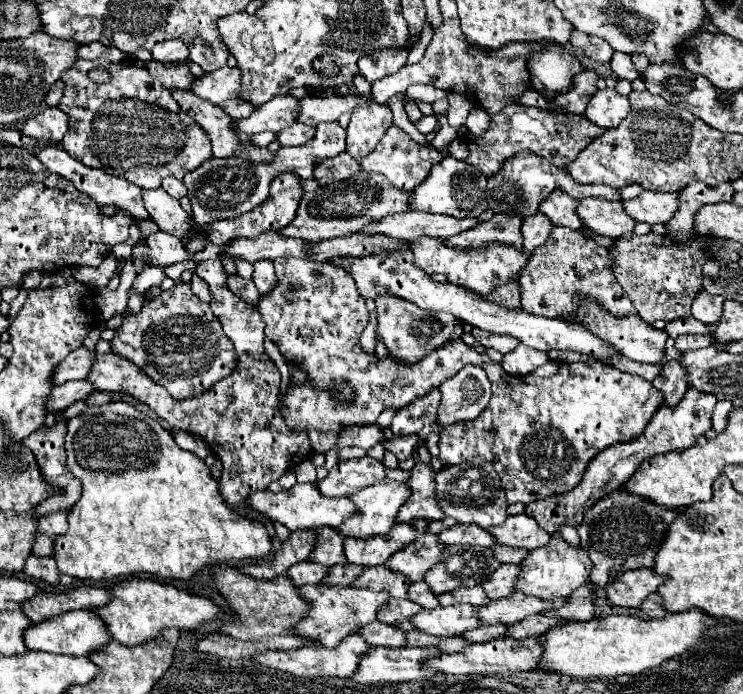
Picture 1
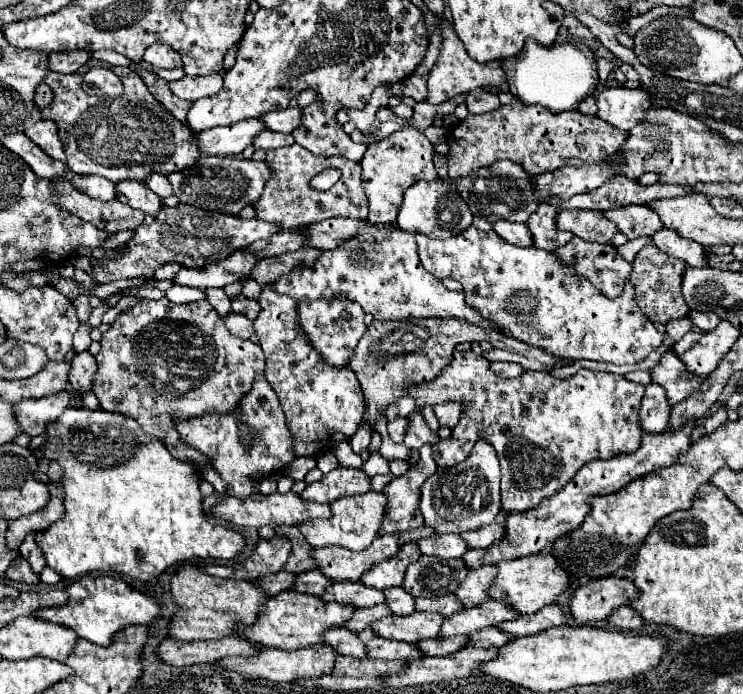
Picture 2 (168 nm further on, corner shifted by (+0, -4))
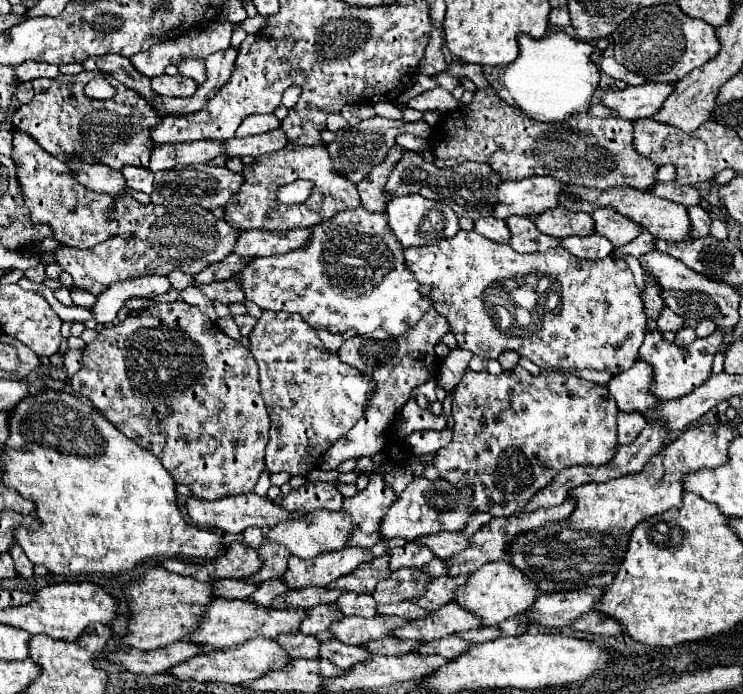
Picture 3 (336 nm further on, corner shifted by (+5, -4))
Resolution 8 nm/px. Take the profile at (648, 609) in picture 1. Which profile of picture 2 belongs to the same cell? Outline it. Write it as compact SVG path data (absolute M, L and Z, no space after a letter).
M630 605L618 607L614 613L610 613L610 619L606 619L606 621L610 625L614 625L616 629L624 629L624 631L634 631L644 625L644 619Z

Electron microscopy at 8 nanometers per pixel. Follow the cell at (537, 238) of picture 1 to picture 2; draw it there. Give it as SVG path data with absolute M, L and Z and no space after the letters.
M496 221L492 223L492 229L508 243L518 245L518 247L530 247L532 237L530 231L524 223L510 223L510 221Z

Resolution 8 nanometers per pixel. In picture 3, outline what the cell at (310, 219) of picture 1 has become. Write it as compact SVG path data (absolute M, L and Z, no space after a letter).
M229 253L229 257L225 257L223 261L213 263L207 269L203 269L201 273L197 273L195 275L195 285L213 283L213 281L225 281L225 279L233 277L235 273L243 271L249 261L251 261L251 257L241 257L237 253Z

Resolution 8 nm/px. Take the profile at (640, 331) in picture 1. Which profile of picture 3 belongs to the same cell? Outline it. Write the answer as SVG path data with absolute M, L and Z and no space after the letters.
M459 231L457 235L453 235L449 239L443 239L437 245L405 249L405 261L407 261L407 267L415 273L415 279L419 283L427 281L427 283L433 285L431 297L433 297L433 303L435 303L435 311L439 311L441 315L447 317L447 321L451 325L451 331L457 339L457 345L461 349L473 351L475 355L481 355L481 357L487 357L487 359L497 359L501 351L511 349L511 351L517 351L521 357L527 357L529 361L533 361L541 369L563 369L563 371L567 371L567 369L585 369L587 367L587 369L599 369L599 371L607 369L613 375L629 369L639 359L639 347L643 345L643 339L645 339L645 333L647 333L647 317L643 313L643 305L641 305L641 299L639 299L639 287L633 281L633 273L629 271L627 263L619 257L605 257L601 261L587 261L587 259L579 259L579 257L571 255L563 247L549 249L547 253L523 255L523 253L517 253L515 249L511 249L509 245L495 243L487 237L477 235L475 231Z

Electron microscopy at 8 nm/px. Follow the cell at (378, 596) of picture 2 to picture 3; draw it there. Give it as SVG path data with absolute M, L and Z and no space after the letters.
M309 587L309 589L297 589L289 591L283 597L277 597L273 601L275 609L285 607L315 607L321 603L335 603L337 597L341 597L345 591L341 589L321 589L321 587Z

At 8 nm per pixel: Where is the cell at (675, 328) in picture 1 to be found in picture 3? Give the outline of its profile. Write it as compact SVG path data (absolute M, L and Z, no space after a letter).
M669 307L661 311L661 317L657 319L659 331L679 331L685 327L685 321L681 317L677 317Z

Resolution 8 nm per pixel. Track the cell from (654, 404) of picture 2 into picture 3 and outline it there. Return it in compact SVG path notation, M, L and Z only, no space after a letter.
M619 413L619 443L631 443L647 425L643 413Z

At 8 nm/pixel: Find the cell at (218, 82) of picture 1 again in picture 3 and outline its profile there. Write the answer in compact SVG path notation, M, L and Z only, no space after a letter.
M157 75L151 79L151 87L163 97L189 97L197 91L199 85L183 75L175 75L175 77Z

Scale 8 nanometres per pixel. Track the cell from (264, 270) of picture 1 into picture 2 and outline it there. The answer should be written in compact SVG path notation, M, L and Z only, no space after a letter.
M270 285L262 287L258 299L260 313L254 319L254 331L260 347L266 355L264 377L278 393L278 401L286 415L286 425L294 437L296 457L315 457L312 447L328 449L340 441L348 441L360 423L360 411L364 411L364 397L350 367L332 367L322 361L322 355L310 345L306 333L296 321L296 301L286 295L278 295Z

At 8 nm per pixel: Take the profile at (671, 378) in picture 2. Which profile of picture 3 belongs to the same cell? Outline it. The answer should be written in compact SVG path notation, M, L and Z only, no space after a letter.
M637 361L625 373L615 375L607 389L615 397L619 411L653 411L659 407L659 399L649 391L653 383L653 367L645 361Z

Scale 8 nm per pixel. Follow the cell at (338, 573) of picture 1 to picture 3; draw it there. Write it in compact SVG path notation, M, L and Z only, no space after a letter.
M269 579L269 581L261 583L261 591L257 591L255 597L251 597L251 601L257 605L269 607L277 597L285 595L287 591L291 591L291 587L287 587L287 583L283 583L281 579Z

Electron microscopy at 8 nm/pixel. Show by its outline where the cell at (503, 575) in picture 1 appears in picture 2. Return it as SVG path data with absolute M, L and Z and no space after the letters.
M482 565L478 569L470 569L470 573L466 575L466 581L462 581L462 585L458 585L454 595L466 607L474 607L474 605L482 603L484 599L488 599L486 591L494 583L496 573L498 573L498 569L494 565Z

